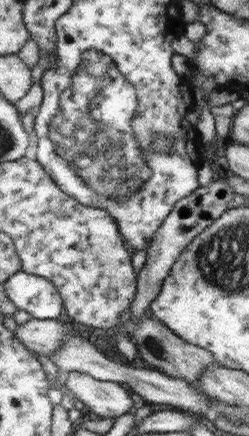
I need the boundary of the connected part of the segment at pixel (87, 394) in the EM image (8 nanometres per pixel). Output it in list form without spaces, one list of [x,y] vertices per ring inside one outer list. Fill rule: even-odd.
[[[82,372],[66,374],[65,386],[99,418],[116,420],[127,412],[133,412],[138,405],[134,403],[130,391],[127,394],[120,383],[96,380]]]

